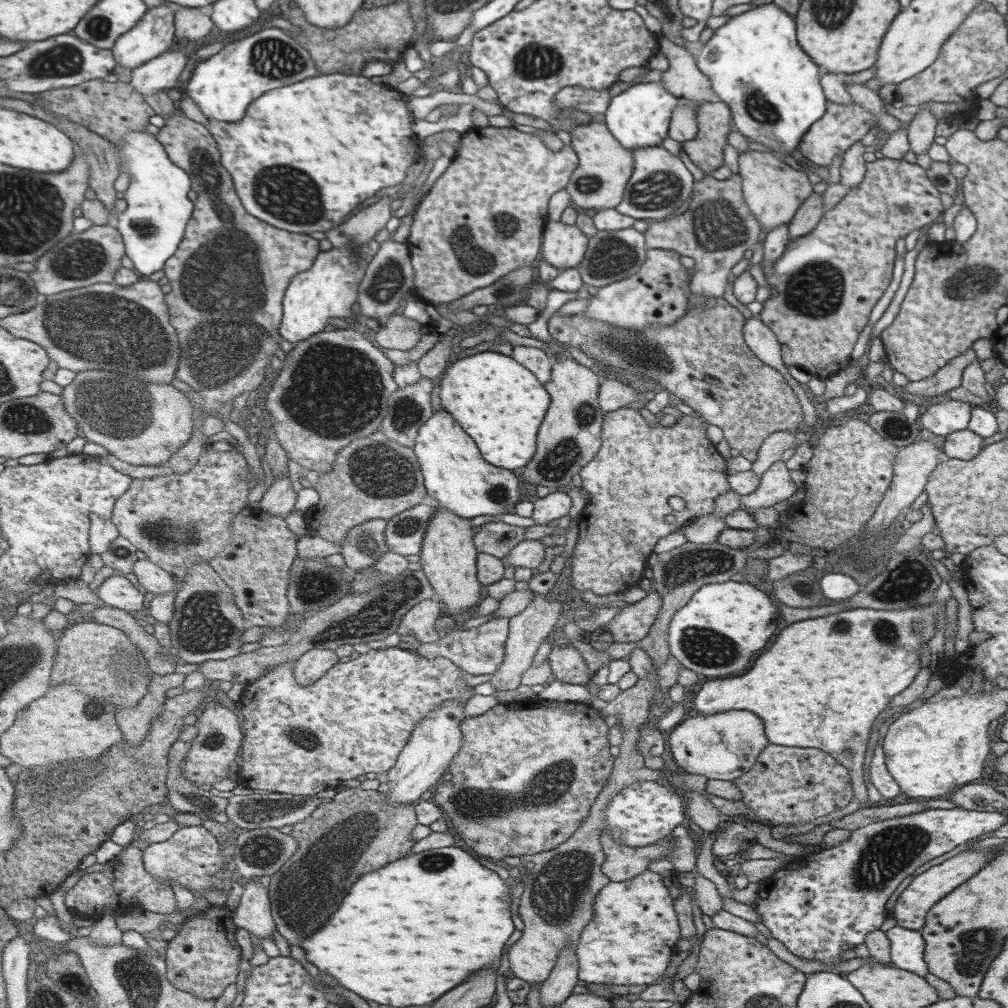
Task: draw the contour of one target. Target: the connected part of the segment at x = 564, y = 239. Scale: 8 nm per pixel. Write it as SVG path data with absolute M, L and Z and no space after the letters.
M551 221L546 224L546 230L542 234L540 256L549 266L558 270L574 268L585 254L587 241L588 236L577 226Z

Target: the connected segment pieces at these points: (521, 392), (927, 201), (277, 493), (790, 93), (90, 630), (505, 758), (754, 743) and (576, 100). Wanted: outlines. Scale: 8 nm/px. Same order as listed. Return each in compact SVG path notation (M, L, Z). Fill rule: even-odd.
M485 351L450 362L439 382L441 407L445 406L457 422L479 442L483 460L499 468L525 466L535 452L535 432L549 406L549 396L535 375L522 363L497 351Z
M883 157L875 159L873 162L867 162L865 168L862 181L852 192L846 194L837 204L824 211L819 222L807 234L789 239L779 258L773 262L765 263L763 268L764 274L767 276L767 285L770 286L769 290L773 296L762 304L763 307L758 317L779 341L782 361L786 365L798 366L801 370L819 378L839 374L839 371L851 363L851 354L855 354L855 342L859 342L859 334L863 334L863 330L867 330L867 326L871 326L871 310L875 310L875 306L879 306L879 298L883 298L883 294L887 294L887 286L891 286L891 278L895 278L895 246L899 246L899 242L903 242L903 238L907 238L907 234L911 234L911 230L926 231L928 227L941 222L943 218L943 194L940 194L937 188L929 182L926 170L921 166L906 162L903 159Z
M281 475L275 478L267 488L259 503L259 508L284 517L295 510L295 502L297 502L297 492L293 488L291 478L287 475Z
M772 2L738 13L719 28L715 28L695 57L695 62L721 102L730 106L736 130L747 139L768 147L769 153L782 161L788 157L789 152L798 154L797 146L802 142L806 130L826 112L817 64L799 46L797 24L793 22L791 15Z
M85 618L59 633L54 670L55 685L73 682L96 700L110 700L121 710L134 707L147 698L152 693L152 678L155 676L143 659L143 650L137 649L123 630Z
M537 698L511 703L498 703L479 716L469 717L462 722L461 730L465 736L465 748L461 751L458 759L451 762L449 772L454 775L449 782L441 781L437 785L433 798L444 811L449 822L450 829L464 841L468 849L474 850L479 857L487 860L501 859L504 856L517 856L523 854L537 854L553 850L562 844L567 837L572 836L578 826L586 820L591 810L591 805L597 799L609 781L611 771L611 754L607 742L607 726L600 716L595 714L585 703L545 701Z
M725 710L681 719L670 730L668 738L671 755L684 773L731 782L753 768L759 754L768 745L761 720L745 710Z
M568 86L555 94L555 103L564 110L578 110L591 117L605 115L610 104L608 90L584 89L578 86Z

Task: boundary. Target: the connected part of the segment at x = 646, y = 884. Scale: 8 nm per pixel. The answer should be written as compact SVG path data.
M646 869L626 881L608 881L595 898L593 907L593 918L575 948L581 970L579 982L619 986L647 986L655 982L663 974L673 946L679 940L673 900L661 884L661 876Z

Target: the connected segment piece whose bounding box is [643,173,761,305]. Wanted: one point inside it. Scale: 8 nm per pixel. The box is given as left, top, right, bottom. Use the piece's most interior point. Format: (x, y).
(715, 228)

